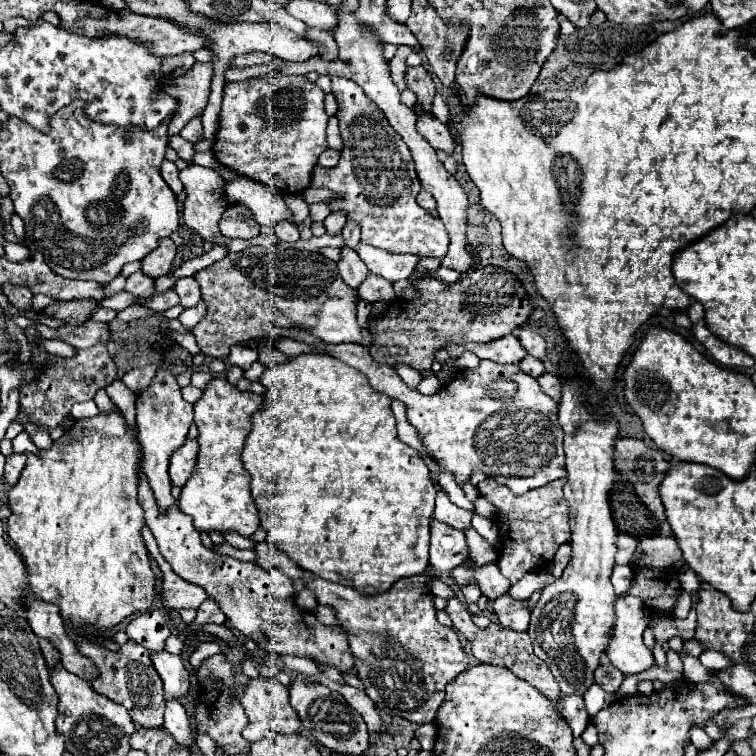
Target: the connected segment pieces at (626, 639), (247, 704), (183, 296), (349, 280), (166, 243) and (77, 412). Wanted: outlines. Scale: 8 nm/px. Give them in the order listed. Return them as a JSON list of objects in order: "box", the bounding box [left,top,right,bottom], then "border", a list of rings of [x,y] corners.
[{"box":[608,595,654,675],"border":[[[632,595],[616,597],[616,625],[608,659],[624,675],[642,673],[654,665],[652,649],[642,641],[642,631],[648,623],[650,615],[642,599]]]},{"box":[238,677,300,741],"border":[[[264,677],[252,679],[250,685],[246,685],[240,691],[238,699],[244,705],[244,711],[246,711],[248,719],[250,719],[248,727],[242,733],[248,741],[258,741],[268,731],[276,731],[276,733],[296,733],[300,729],[300,719],[296,715],[296,711],[290,707],[290,701],[288,701],[288,689],[278,679],[264,679]]]},{"box":[174,277,200,309],"border":[[[194,277],[178,279],[176,285],[174,285],[174,291],[178,293],[178,297],[180,297],[180,305],[182,305],[184,309],[188,309],[188,307],[196,307],[196,303],[200,301],[200,285],[196,283]]]},{"box":[338,247,370,289],"border":[[[342,247],[342,259],[338,261],[338,271],[340,271],[344,283],[354,289],[360,287],[360,283],[370,275],[368,267],[362,263],[358,253],[348,247]]]},{"box":[142,237,176,279],"border":[[[164,237],[164,239],[160,239],[160,245],[156,247],[156,251],[148,253],[142,259],[142,273],[152,279],[162,277],[170,271],[174,257],[176,257],[176,245],[170,237]]]},{"box":[70,399,98,419],"border":[[[90,399],[90,401],[84,401],[84,403],[76,403],[70,413],[72,413],[74,419],[88,419],[88,417],[98,415],[98,407],[96,407],[96,403]]]}]

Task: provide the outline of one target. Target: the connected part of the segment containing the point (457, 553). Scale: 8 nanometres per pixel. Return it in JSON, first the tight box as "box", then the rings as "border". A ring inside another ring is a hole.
{"box":[428,519,468,573],"border":[[[432,519],[428,567],[436,573],[448,573],[466,559],[468,559],[468,545],[466,545],[464,533],[438,519]]]}

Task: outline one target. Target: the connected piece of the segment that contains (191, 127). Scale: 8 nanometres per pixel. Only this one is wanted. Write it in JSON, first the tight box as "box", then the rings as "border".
{"box":[180,117,202,143],"border":[[[200,117],[192,119],[192,121],[180,131],[180,135],[182,135],[184,139],[188,139],[190,143],[196,143],[198,139],[202,139],[202,123],[200,123]]]}

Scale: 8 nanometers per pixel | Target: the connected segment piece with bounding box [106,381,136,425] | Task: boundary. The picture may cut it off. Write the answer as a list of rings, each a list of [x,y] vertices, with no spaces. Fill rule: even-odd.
[[[114,381],[106,387],[108,397],[116,403],[116,407],[124,413],[126,423],[130,425],[134,421],[134,413],[136,413],[136,393],[132,393],[122,381]]]

